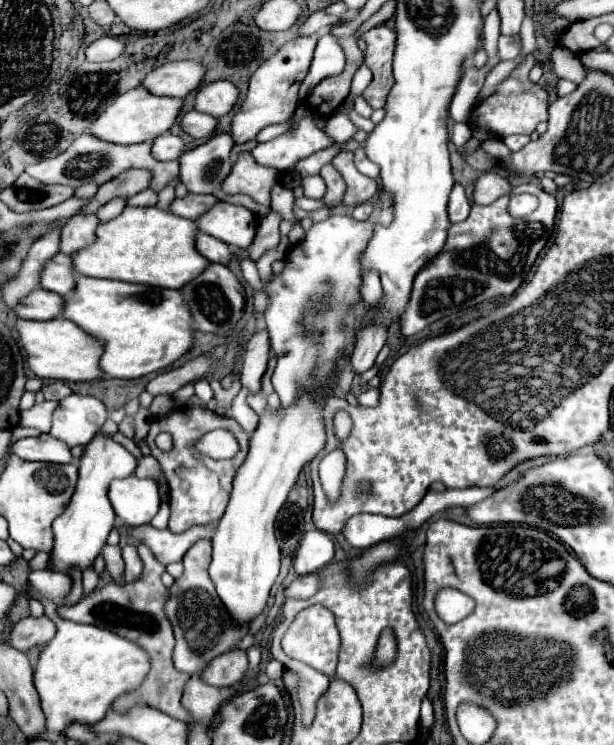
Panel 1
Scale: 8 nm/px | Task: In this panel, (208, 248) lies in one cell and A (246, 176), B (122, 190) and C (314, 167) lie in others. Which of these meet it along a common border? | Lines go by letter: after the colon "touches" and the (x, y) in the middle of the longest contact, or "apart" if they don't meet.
A: apart
B: apart
C: apart

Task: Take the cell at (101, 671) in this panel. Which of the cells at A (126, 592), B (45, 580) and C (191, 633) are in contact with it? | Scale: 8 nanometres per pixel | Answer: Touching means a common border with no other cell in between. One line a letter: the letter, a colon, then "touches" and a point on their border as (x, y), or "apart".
A: touches (119, 635)
B: touches (48, 600)
C: apart

